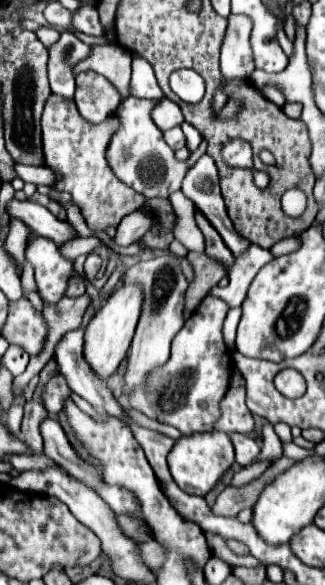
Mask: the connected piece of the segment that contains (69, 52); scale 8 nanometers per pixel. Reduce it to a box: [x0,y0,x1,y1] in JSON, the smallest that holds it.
[48,31,90,97]

